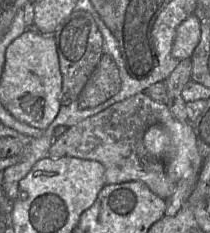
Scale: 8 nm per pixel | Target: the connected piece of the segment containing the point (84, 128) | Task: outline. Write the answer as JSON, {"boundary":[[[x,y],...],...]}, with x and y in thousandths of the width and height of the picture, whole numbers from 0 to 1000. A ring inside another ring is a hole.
{"boundary":[[[686,395],[657,399],[324,549],[252,605],[229,670],[467,691],[495,712],[500,790],[671,777],[786,858],[833,820],[838,785],[795,751],[781,691],[700,652],[681,588],[719,536],[771,536],[800,515],[833,511],[786,442],[733,433]]]}

